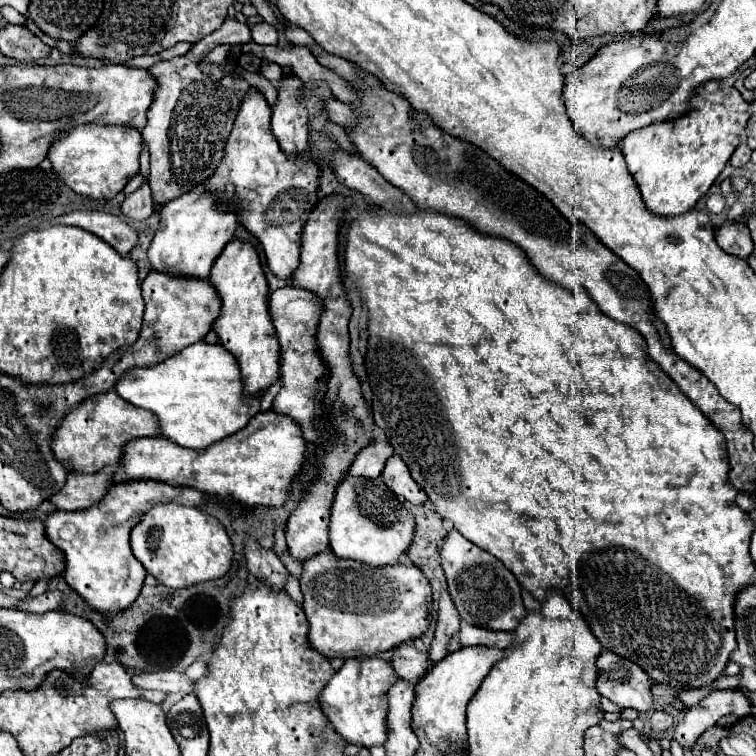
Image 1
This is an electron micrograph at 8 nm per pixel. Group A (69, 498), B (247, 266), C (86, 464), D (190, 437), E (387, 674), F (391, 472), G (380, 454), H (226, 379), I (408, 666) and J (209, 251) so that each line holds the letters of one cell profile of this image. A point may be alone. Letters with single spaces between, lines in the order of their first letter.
A
B
C
D H
E
F
G
I
J

